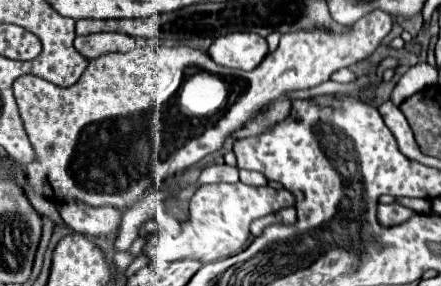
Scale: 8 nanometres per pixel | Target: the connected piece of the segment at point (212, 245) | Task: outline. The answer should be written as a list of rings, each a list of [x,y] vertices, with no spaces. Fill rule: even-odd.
[[[207,184],[201,186],[191,198],[191,218],[183,224],[181,240],[181,256],[195,258],[199,262],[215,262],[245,248],[245,242],[251,240],[249,226],[255,218],[263,218],[267,214],[279,212],[283,208],[295,206],[295,198],[289,190],[275,190],[271,186],[245,186],[237,184]]]

